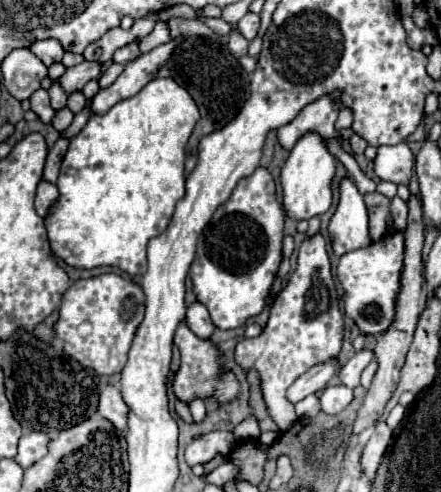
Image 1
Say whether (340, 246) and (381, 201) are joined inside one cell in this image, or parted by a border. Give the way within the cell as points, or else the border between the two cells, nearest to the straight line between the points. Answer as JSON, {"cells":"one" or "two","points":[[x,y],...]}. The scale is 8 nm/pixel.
{"cells":"two","points":[[364,194],[365,205],[368,209],[369,233],[371,234],[372,242]]}

